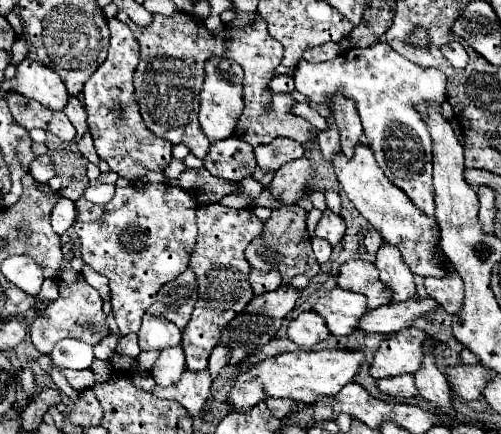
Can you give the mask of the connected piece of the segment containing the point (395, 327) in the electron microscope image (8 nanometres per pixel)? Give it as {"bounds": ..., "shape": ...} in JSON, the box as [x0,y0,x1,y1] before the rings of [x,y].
{"bounds":[359,297,437,333],"shape":[[[413,297],[405,301],[393,301],[383,307],[377,307],[363,315],[359,329],[371,333],[397,333],[413,325],[421,315],[435,311],[437,303],[431,297]]]}

